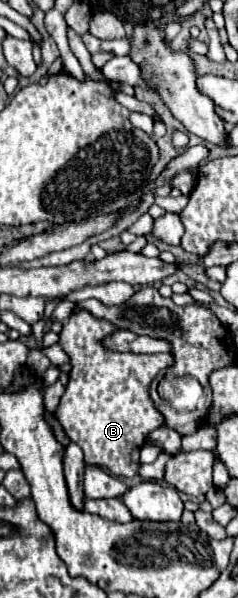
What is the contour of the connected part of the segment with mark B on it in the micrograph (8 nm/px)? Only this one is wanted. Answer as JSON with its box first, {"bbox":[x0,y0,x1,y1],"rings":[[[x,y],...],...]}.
{"bbox":[57,311,173,477],"rings":[[[79,311],[79,315],[71,315],[59,333],[59,345],[71,357],[71,373],[65,393],[59,399],[57,407],[57,421],[61,423],[69,441],[81,447],[85,465],[95,465],[111,471],[113,475],[121,477],[135,477],[139,469],[139,451],[145,443],[145,435],[163,425],[163,417],[155,411],[155,405],[149,399],[149,383],[151,379],[165,367],[173,363],[171,353],[157,353],[157,355],[135,355],[135,353],[113,353],[103,349],[99,343],[105,335],[117,331],[111,323],[99,323],[99,319],[91,319],[87,311]]]}

